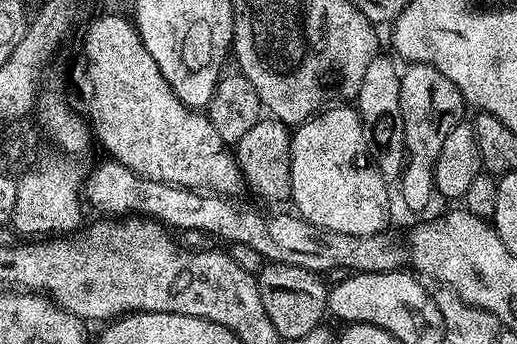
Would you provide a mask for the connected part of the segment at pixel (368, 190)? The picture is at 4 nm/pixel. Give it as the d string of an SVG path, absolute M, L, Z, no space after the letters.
M355 106L332 107L299 124L291 132L292 194L295 214L327 231L378 235L390 223L390 188L382 181L370 154L368 132Z

